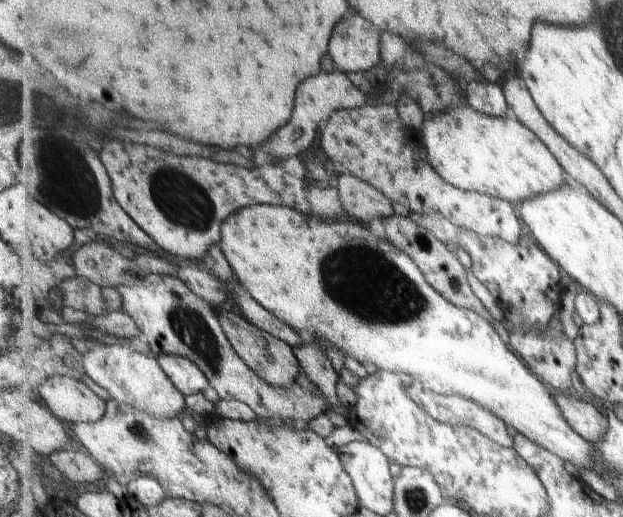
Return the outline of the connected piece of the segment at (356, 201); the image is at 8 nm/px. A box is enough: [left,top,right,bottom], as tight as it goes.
[337,173,395,224]

